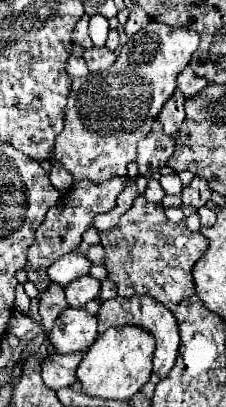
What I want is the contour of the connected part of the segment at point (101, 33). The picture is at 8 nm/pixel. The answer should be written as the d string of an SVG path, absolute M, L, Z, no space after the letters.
M92 16L90 18L90 30L88 30L94 46L104 46L108 38L108 20L104 16Z

